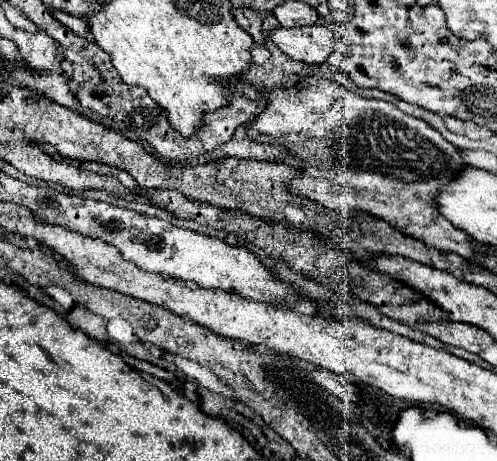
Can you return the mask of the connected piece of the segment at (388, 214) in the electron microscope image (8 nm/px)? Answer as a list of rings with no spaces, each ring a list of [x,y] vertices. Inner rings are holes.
[[[320,76],[300,78],[298,84],[292,88],[266,90],[266,100],[268,100],[266,108],[248,124],[246,134],[252,142],[284,146],[288,150],[292,158],[288,162],[300,170],[300,176],[288,182],[288,190],[292,194],[314,200],[320,206],[336,212],[360,210],[376,218],[384,218],[384,222],[396,226],[406,236],[416,236],[416,240],[424,240],[424,244],[436,250],[456,252],[464,258],[476,256],[470,238],[464,232],[458,232],[436,210],[434,202],[440,188],[446,186],[464,166],[462,154],[458,154],[456,148],[424,120],[400,112],[390,102],[362,98],[346,90],[344,86],[324,80]],[[354,172],[356,172],[356,192],[346,192],[354,184]]]

